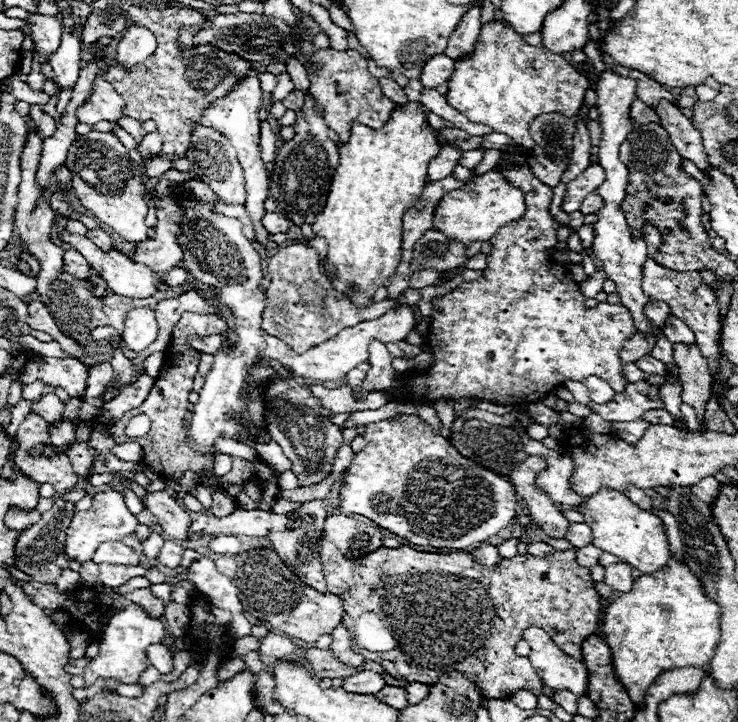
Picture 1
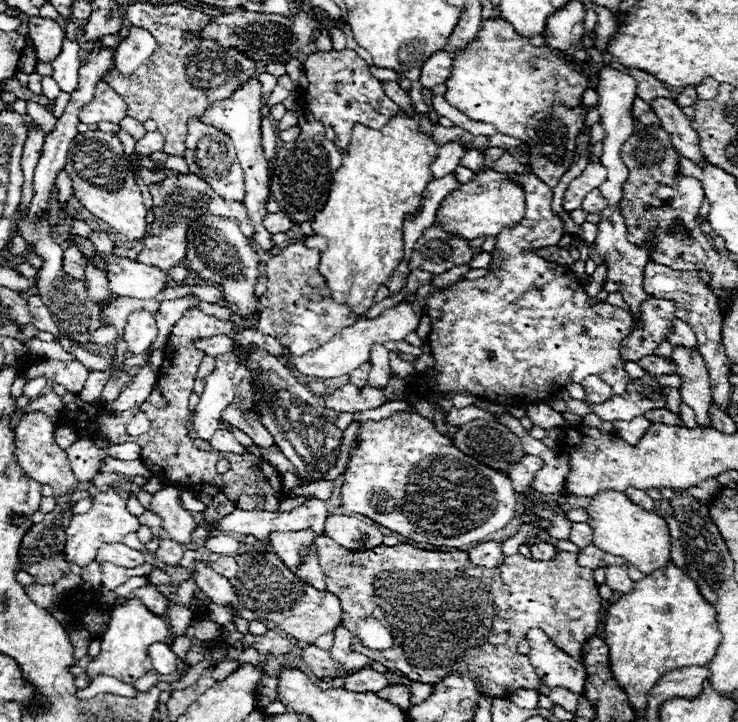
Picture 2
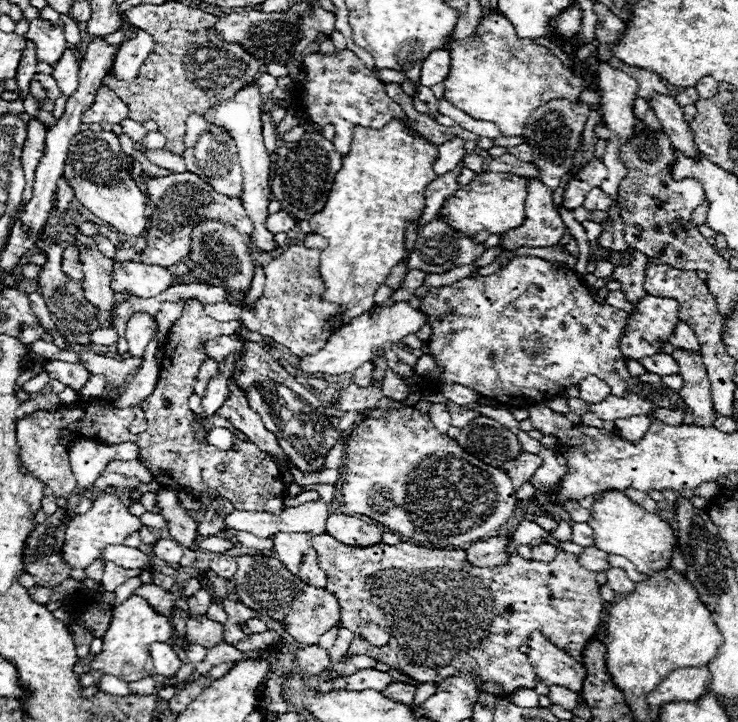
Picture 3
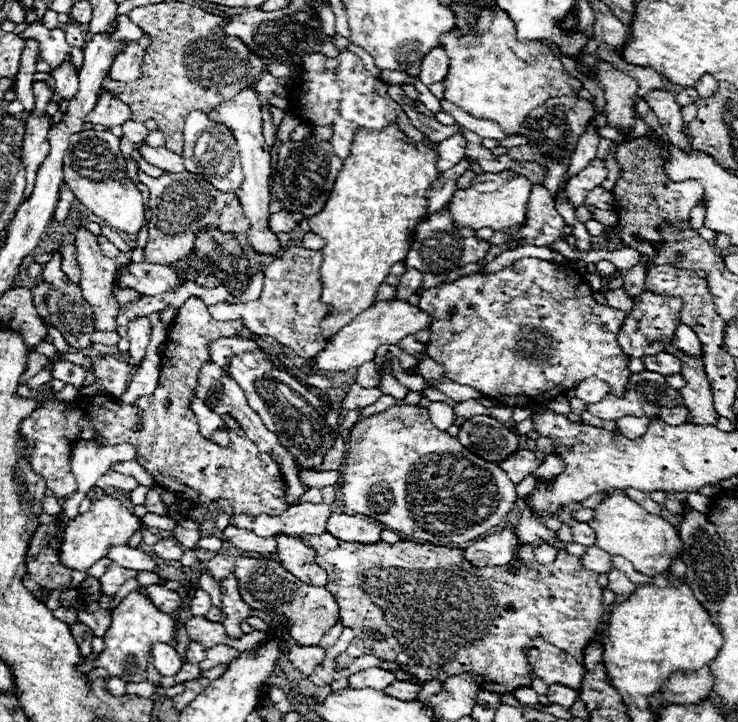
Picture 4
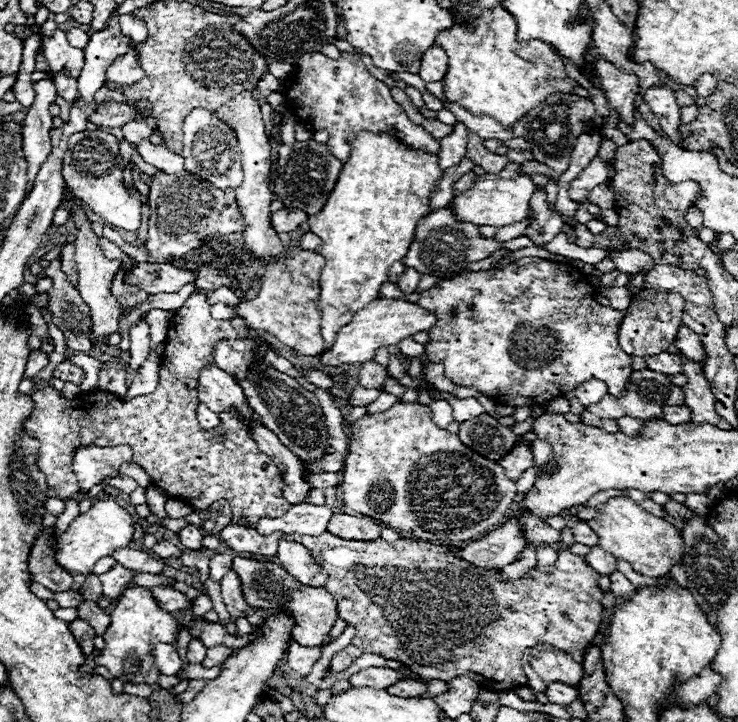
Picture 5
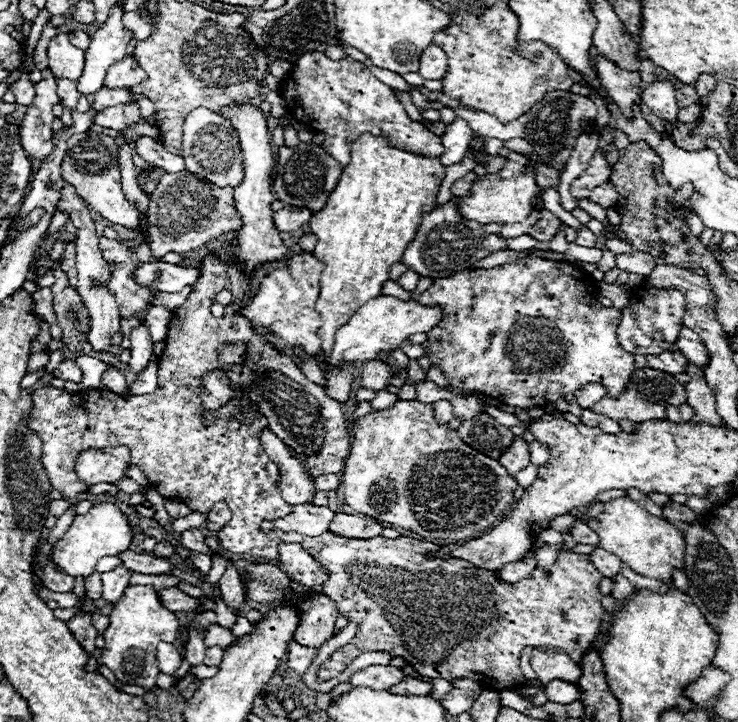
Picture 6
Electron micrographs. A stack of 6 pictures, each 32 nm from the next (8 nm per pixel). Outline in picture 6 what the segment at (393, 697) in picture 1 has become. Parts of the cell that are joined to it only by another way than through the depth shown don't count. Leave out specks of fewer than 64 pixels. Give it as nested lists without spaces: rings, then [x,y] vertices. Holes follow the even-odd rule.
[[[406,678],[400,684],[392,686],[388,692],[390,694],[402,694],[402,696],[412,696],[412,694],[414,696],[424,696],[424,694],[432,692],[432,684],[424,682],[424,680],[418,680],[418,678]]]

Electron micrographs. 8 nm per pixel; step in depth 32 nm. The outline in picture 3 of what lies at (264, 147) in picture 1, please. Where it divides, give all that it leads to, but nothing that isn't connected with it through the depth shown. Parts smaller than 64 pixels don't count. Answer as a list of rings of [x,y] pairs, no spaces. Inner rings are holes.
[[[267,113],[262,114],[262,135],[264,138],[264,145],[269,155],[271,155],[277,148],[277,132],[274,128],[274,123],[272,122],[271,116]]]

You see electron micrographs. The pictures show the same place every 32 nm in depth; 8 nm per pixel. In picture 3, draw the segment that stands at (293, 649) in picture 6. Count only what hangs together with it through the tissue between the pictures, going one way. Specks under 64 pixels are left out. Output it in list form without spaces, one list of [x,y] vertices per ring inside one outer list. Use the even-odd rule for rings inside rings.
[[[306,646],[306,648],[296,648],[294,650],[294,660],[298,662],[298,668],[306,674],[318,674],[328,666],[328,654],[324,648],[318,646]]]

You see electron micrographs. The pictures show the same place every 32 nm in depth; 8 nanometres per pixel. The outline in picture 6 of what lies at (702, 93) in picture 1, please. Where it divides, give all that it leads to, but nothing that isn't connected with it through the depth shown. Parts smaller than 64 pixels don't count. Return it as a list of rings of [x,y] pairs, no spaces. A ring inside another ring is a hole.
[[[700,74],[692,86],[696,88],[698,96],[708,96],[716,88],[716,80],[710,74]]]

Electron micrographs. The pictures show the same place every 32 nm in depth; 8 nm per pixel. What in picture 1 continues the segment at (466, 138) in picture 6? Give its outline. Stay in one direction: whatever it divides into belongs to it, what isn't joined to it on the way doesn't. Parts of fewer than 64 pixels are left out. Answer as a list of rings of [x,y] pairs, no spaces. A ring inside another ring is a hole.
[[[444,144],[442,150],[438,152],[438,156],[434,158],[434,162],[430,162],[430,166],[428,166],[428,182],[450,176],[454,172],[454,168],[458,166],[460,158],[462,158],[462,152],[458,152],[452,144]]]

